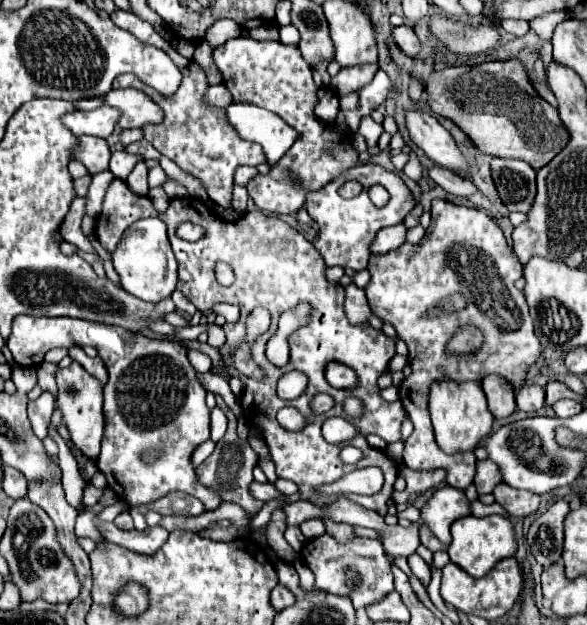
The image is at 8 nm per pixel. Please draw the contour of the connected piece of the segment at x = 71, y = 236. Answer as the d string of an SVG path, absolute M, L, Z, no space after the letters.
M76 197L70 205L59 232L66 242L74 242L80 250L96 254L94 246L88 242L81 229L81 222L85 215L86 198Z

